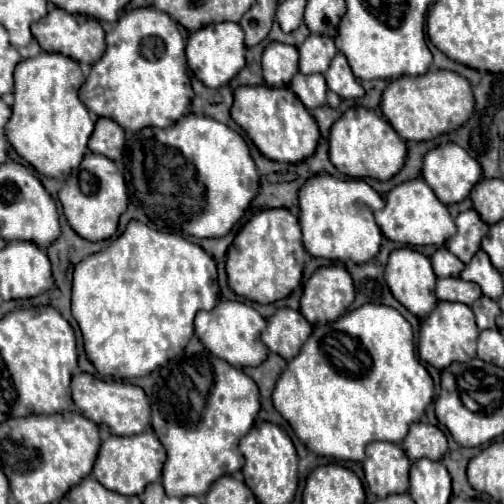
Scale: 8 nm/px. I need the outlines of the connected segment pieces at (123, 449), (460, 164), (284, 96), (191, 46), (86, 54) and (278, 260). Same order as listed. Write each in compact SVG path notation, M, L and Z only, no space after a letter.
M152 431L132 435L132 437L108 437L94 463L92 475L110 491L120 495L140 495L148 483L154 483L162 475L162 465L166 461L166 449Z
M446 143L426 153L422 179L440 203L454 205L468 197L470 189L482 179L482 169L460 145Z
M238 87L234 93L232 119L246 131L246 135L252 139L252 143L264 157L280 163L300 163L308 159L320 139L314 117L308 113L308 109L304 109L302 101L288 87Z
M214 23L200 31L194 31L186 43L186 59L192 73L210 89L226 85L244 67L244 31L238 23Z
M50 7L48 15L40 21L36 21L36 25L32 25L32 35L38 41L38 45L42 47L42 51L62 53L78 63L92 65L104 53L104 29L102 29L102 25L92 17L72 15L72 13L66 13L64 9L58 9L58 7Z
M264 209L242 227L242 231L234 237L234 243L228 249L228 285L236 295L256 301L260 305L274 303L288 297L294 289L301 286L304 259L306 249L302 245L298 219L288 209Z

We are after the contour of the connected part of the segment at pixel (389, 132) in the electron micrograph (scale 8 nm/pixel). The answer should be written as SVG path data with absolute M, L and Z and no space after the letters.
M364 107L348 109L332 125L328 141L330 141L330 161L342 175L352 179L370 177L378 181L388 181L402 169L406 159L406 143L400 137L396 137L396 131L388 125L388 121L384 121L384 117Z

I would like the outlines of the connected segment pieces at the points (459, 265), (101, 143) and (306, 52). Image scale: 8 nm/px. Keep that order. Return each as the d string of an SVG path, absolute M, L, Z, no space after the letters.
M438 249L432 255L432 269L436 277L458 277L464 269L464 263L458 257L454 257L448 249Z
M100 117L90 135L88 147L112 161L120 161L124 151L124 131L120 129L120 125L116 125L116 121Z
M310 35L300 47L300 73L312 75L312 73L324 73L336 55L334 41L330 37Z

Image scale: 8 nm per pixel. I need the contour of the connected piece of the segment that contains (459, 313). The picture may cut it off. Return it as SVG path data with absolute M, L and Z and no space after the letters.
M440 301L436 305L436 309L426 319L422 319L420 339L418 339L418 355L422 361L426 361L428 365L432 365L436 369L446 369L454 361L458 361L458 363L470 361L472 357L476 357L478 333L480 331L476 327L474 313L468 305Z

